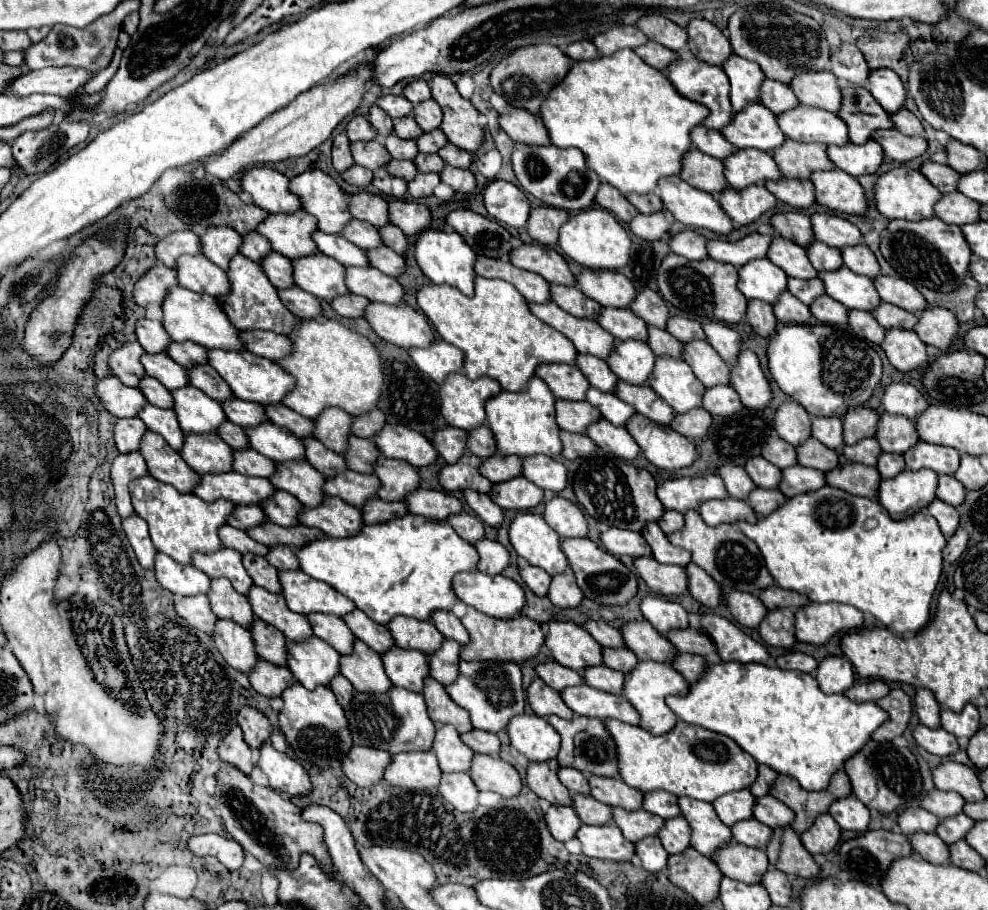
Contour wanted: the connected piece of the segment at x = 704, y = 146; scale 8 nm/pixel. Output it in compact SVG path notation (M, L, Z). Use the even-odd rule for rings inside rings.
M701 124L695 130L691 130L691 142L703 154L709 154L719 160L725 160L725 156L731 156L733 152L737 152L737 148L731 146L717 130L703 128Z

